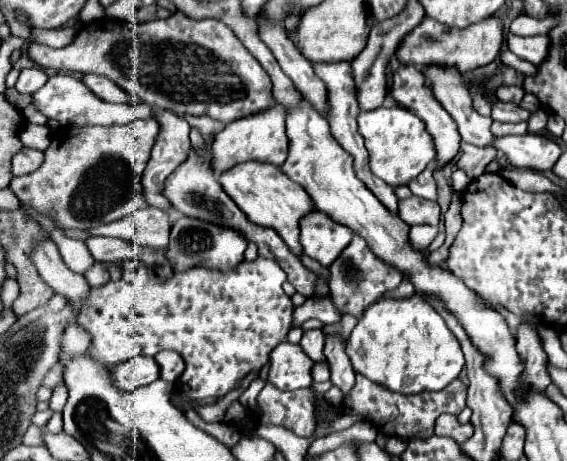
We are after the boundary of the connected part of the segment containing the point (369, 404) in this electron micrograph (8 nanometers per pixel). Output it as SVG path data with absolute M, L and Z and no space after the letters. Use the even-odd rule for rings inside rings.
M357 374L356 383L348 397L344 397L340 407L340 416L362 413L366 415L378 431L382 431L388 437L400 437L400 439L412 439L412 437L430 437L434 431L434 421L442 413L458 415L466 407L466 387L460 379L452 381L446 389L436 393L420 393L420 395L402 395L382 389L380 385L372 383L361 374Z

